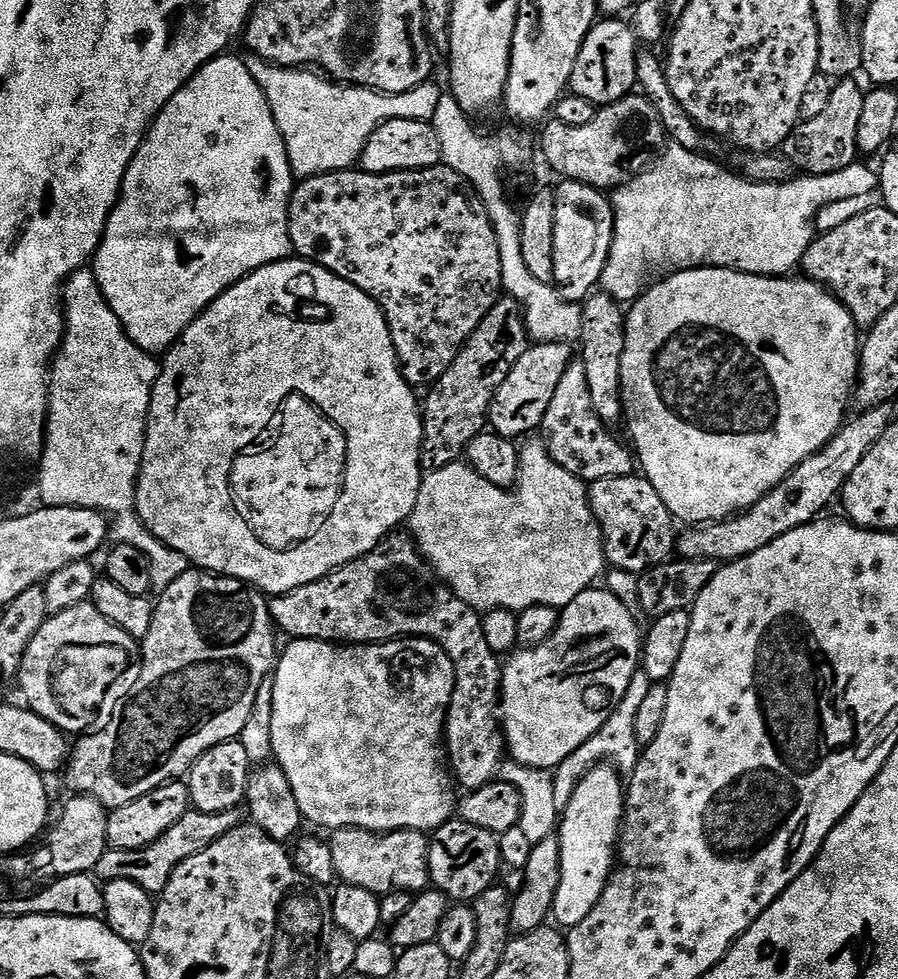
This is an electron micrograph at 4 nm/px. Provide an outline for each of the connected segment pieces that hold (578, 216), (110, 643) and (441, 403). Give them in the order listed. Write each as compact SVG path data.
M561 179L559 183L554 188L554 284L564 300L580 304L593 295L606 270L616 215L611 199L601 189L577 180Z
M85 602L70 606L45 620L44 625L34 634L30 646L26 646L18 683L28 699L25 700L27 707L46 718L46 722L65 734L84 734L97 723L95 720L107 704L115 705L123 701L132 683L140 676L141 659L142 648L136 639L114 626L114 622L102 618L95 604Z
M501 298L496 305L482 318L482 322L474 330L474 334L465 342L460 353L456 355L456 361L442 373L439 380L431 385L428 392L428 401L422 404L422 419L424 421L424 433L420 443L420 467L424 470L445 468L447 464L455 464L461 459L462 453L468 447L470 441L479 432L485 431L488 407L502 382L506 380L506 374L522 358L522 354L530 346L530 337L527 328L524 327L524 313L517 300Z

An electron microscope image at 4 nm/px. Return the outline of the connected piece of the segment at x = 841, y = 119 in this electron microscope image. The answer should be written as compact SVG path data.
M844 78L840 84L828 96L824 109L817 116L805 119L796 125L790 138L786 138L782 149L782 156L791 164L793 169L810 176L821 176L822 174L834 174L834 170L842 170L846 166L857 163L858 160L858 122L862 122L862 102L864 101L865 89L860 89L859 79Z

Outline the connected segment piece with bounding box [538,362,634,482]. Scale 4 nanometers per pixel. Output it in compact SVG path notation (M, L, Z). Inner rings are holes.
M573 362L565 370L564 377L550 398L550 406L546 406L538 432L544 435L542 443L550 459L582 481L633 475L633 449L627 443L624 445L616 437L617 433L607 428L598 414L594 414L590 394L584 387L584 369L579 363Z

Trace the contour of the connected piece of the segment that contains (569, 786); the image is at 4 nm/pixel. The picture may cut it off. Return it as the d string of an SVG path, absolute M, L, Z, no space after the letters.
M636 672L634 678L630 680L630 686L626 690L626 695L622 698L622 702L611 712L610 718L599 728L598 732L591 736L586 742L582 742L582 746L578 746L578 750L574 750L574 754L570 754L570 758L563 760L554 769L554 798L560 802L567 802L572 796L573 790L578 786L578 782L586 773L597 767L601 762L612 761L624 757L627 752L635 753L638 745L636 735L634 734L634 721L638 716L638 709L642 706L643 699L648 695L652 681L645 672Z

